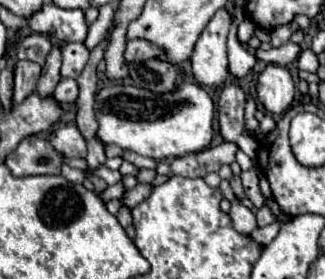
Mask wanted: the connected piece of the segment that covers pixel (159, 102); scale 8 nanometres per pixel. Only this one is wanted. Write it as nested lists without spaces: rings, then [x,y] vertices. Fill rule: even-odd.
[[[196,83],[178,85],[176,93],[156,95],[132,85],[106,85],[94,97],[98,119],[98,139],[104,145],[118,145],[154,161],[182,157],[202,151],[212,139],[214,103]]]

